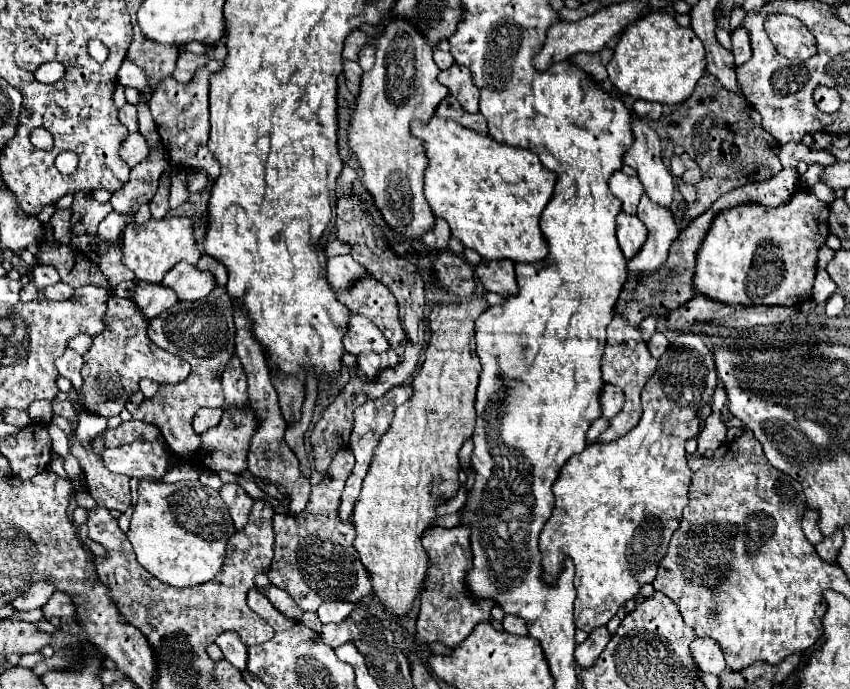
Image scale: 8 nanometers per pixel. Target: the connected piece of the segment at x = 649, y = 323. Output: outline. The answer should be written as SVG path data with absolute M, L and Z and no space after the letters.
M650 315L650 317L646 317L646 321L642 321L640 323L640 329L642 329L642 339L648 343L650 341L650 333L654 333L656 331L656 324L659 319L657 315Z

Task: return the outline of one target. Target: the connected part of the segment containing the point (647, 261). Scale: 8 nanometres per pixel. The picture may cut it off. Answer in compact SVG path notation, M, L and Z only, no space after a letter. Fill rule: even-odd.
M646 195L638 205L638 219L648 227L648 239L640 253L628 261L630 275L644 275L658 271L668 257L670 245L680 235L678 225L672 219L672 213L666 213L660 205L654 205Z

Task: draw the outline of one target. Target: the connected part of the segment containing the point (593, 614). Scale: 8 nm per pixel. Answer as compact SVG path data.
M680 333L680 341L682 345L670 345L666 349L666 353L658 359L658 367L656 367L656 373L648 379L648 383L644 385L642 389L642 417L638 421L638 425L618 437L616 441L610 441L610 443L594 443L594 445L588 445L582 453L578 455L572 455L566 465L562 467L552 491L554 491L554 497L556 497L556 505L552 509L552 515L550 519L544 525L542 533L540 533L540 549L542 549L542 567L544 567L544 579L546 581L554 581L556 573L560 573L562 569L562 561L564 557L572 557L574 561L574 567L576 567L576 577L574 577L574 585L576 585L576 601L574 601L574 619L576 619L576 629L582 629L586 633L590 633L594 627L600 627L600 625L606 625L610 621L612 615L616 615L616 611L620 609L620 605L628 599L632 599L638 589L644 585L644 583L652 583L654 577L656 577L656 567L658 563L662 561L662 557L666 555L666 547L670 543L670 537L674 533L674 529L680 525L680 519L682 519L682 509L688 505L688 487L690 487L690 481L692 481L692 469L688 467L688 457L686 457L686 449L684 449L684 443L688 439L696 439L698 433L700 433L700 417L698 417L698 409L704 405L704 403L712 403L712 393L714 393L714 387L718 383L718 377L716 377L716 367L714 367L714 357L712 357L712 351L706 347L706 343L702 341L700 335L696 333Z

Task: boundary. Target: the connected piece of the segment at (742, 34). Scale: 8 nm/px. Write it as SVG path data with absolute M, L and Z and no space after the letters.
M738 27L732 33L732 53L734 53L736 65L742 65L742 63L746 63L752 57L750 37L748 37L748 31L744 27Z

